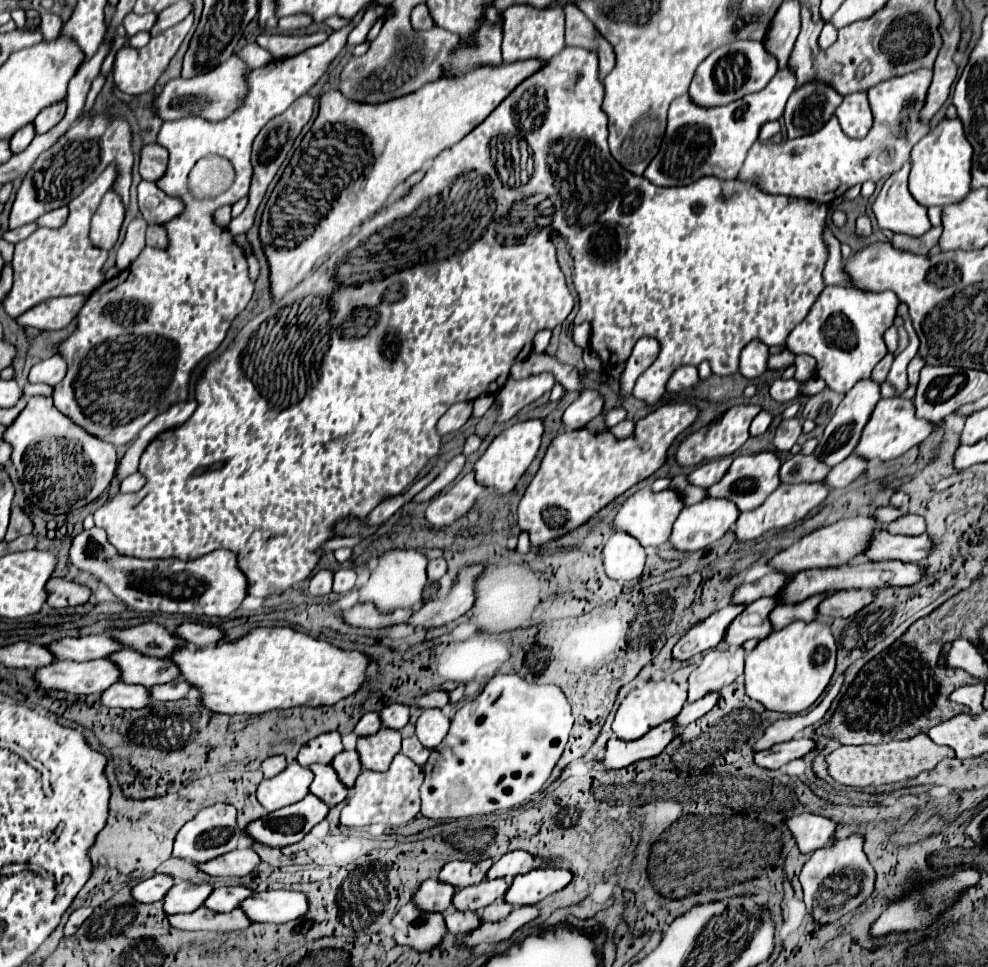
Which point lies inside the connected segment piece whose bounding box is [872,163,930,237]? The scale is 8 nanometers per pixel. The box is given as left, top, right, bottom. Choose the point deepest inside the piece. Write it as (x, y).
(895, 209)

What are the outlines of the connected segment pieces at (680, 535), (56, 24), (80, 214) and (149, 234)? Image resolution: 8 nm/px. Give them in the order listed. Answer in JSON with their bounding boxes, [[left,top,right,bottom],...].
[[668,501,738,551],[40,13,62,39],[2,165,118,319],[146,225,168,249]]

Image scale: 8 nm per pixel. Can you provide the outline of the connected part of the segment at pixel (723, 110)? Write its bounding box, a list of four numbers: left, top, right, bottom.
[644,67,796,187]

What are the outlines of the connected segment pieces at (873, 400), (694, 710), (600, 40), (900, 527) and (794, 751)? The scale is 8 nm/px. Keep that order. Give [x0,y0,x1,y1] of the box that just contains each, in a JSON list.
[[814,379,880,467],[676,691,720,727],[562,1,616,79],[888,513,926,535],[756,737,816,769]]

